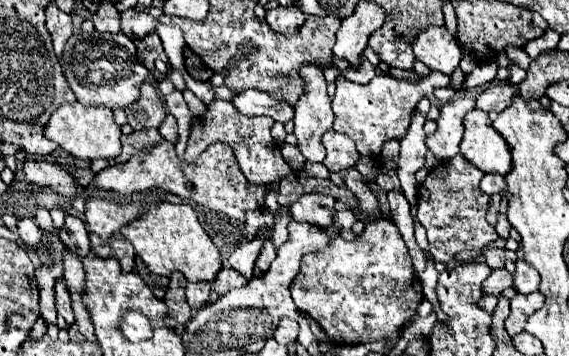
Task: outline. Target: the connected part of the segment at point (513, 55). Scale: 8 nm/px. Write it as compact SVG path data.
M507 47L505 49L505 54L507 55L511 63L517 63L517 65L527 71L531 59L527 55L525 50L517 47Z

